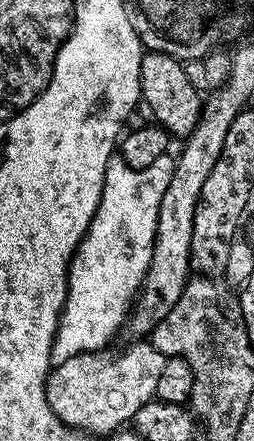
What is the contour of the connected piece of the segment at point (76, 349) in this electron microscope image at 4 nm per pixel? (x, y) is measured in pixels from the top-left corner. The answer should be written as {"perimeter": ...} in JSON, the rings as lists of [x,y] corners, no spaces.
{"perimeter":[[[168,155],[154,159],[154,163],[150,163],[150,167],[146,167],[145,169],[130,167],[122,159],[113,159],[108,162],[108,166],[106,167],[106,179],[104,180],[104,190],[102,191],[102,199],[98,203],[98,211],[94,215],[94,219],[88,225],[87,231],[84,232],[84,237],[80,240],[80,244],[77,245],[76,253],[68,265],[68,294],[66,295],[64,310],[60,313],[60,322],[56,328],[56,334],[52,340],[52,350],[50,351],[50,359],[52,360],[53,366],[66,363],[66,359],[74,359],[74,355],[78,355],[79,353],[91,353],[93,351],[103,350],[105,346],[107,346],[104,344],[106,344],[119,329],[123,330],[125,328],[128,315],[132,312],[132,306],[140,292],[141,285],[144,283],[144,276],[148,274],[150,259],[152,258],[152,248],[156,242],[156,228],[158,227],[160,204],[162,203],[162,197],[166,195],[166,189],[170,187],[172,172],[175,166],[175,160]]]}

